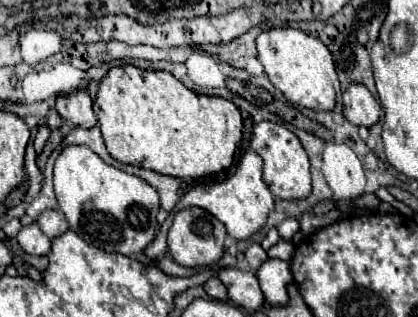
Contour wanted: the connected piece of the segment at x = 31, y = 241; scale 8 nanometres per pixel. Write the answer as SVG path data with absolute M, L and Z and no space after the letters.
M30 224L30 226L24 226L24 228L18 232L18 244L20 244L22 250L28 252L28 254L44 256L44 254L48 254L50 238L48 238L36 224Z

